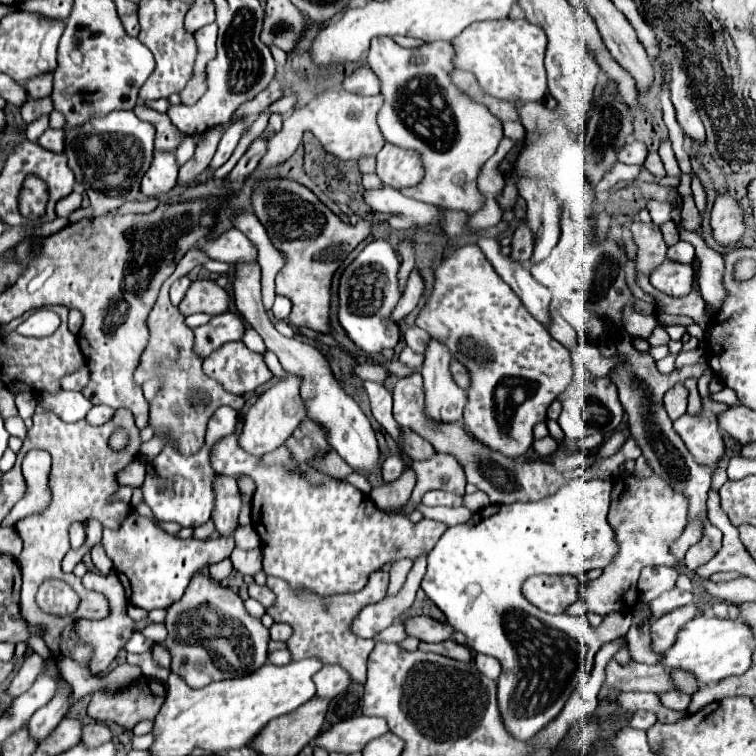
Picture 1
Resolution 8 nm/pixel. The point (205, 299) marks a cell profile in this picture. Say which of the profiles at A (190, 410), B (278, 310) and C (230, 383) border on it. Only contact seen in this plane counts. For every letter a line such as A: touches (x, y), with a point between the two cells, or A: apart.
A: touches (180, 312)
B: apart
C: apart

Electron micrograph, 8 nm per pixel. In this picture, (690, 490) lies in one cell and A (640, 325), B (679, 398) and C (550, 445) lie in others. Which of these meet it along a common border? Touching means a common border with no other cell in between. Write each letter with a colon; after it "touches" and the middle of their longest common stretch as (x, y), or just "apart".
A: touches (627, 333)
B: touches (663, 404)
C: apart

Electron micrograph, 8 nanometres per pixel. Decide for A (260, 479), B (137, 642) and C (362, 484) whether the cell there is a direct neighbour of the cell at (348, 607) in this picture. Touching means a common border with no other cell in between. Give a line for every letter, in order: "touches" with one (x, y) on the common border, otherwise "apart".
A: touches (321, 597)
B: apart
C: apart

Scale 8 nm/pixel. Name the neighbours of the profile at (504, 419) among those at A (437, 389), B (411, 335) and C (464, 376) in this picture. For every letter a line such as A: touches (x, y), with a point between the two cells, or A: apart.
A: touches (443, 343)
B: touches (423, 329)
C: touches (466, 368)

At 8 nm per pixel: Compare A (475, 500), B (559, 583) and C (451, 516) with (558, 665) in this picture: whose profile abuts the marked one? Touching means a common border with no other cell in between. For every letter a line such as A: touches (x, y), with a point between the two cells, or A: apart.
A: touches (480, 509)
B: touches (534, 604)
C: touches (462, 523)

